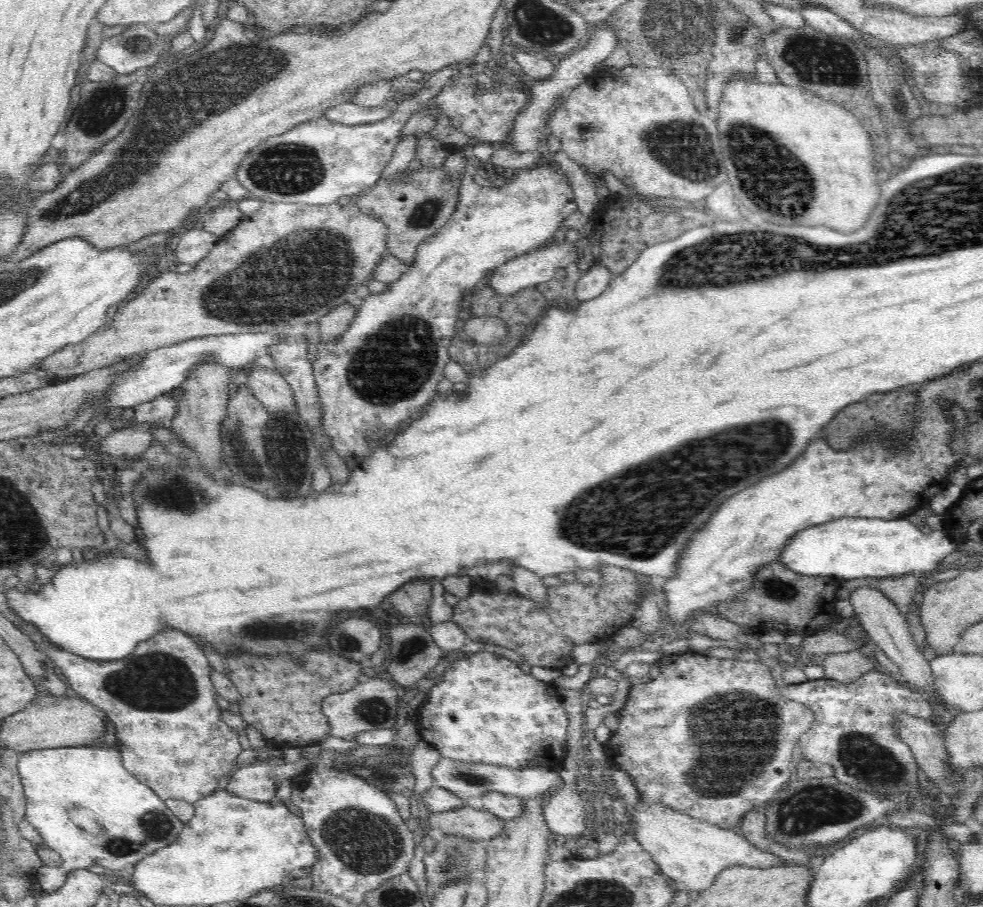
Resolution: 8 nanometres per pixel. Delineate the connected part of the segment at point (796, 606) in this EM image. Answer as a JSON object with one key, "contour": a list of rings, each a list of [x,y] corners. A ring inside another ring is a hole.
{"contour":[[[772,562],[760,568],[759,574],[751,584],[750,589],[738,593],[732,600],[720,602],[713,609],[717,616],[727,618],[730,622],[737,625],[746,626],[752,632],[767,632],[773,628],[779,630],[785,636],[796,634],[797,631],[803,632],[804,636],[818,634],[822,628],[828,624],[837,624],[843,617],[835,608],[838,598],[838,580],[830,580],[826,576],[802,576],[790,570],[782,562]],[[834,588],[834,600],[830,598]]]}

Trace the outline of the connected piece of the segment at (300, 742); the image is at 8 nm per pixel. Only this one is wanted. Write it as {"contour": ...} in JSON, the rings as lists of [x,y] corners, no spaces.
{"contour":[[[310,649],[301,658],[303,663],[294,661],[290,656],[276,656],[276,658],[231,654],[223,659],[228,663],[227,677],[236,685],[241,699],[237,702],[241,718],[260,732],[266,741],[275,742],[279,747],[304,747],[314,741],[322,741],[330,732],[326,715],[321,711],[321,702],[328,696],[346,692],[354,688],[364,678],[364,666],[356,661],[338,656],[332,650]]]}

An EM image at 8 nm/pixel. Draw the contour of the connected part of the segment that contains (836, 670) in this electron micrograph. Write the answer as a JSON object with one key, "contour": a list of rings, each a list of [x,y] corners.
{"contour":[[[860,649],[828,655],[822,662],[826,679],[850,684],[865,672],[874,670],[874,659]]]}

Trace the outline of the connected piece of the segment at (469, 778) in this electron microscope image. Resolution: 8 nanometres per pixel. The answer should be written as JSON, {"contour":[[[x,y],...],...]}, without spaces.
{"contour":[[[443,756],[438,760],[438,764],[432,770],[434,787],[441,787],[453,794],[459,796],[460,799],[481,798],[490,792],[497,791],[506,795],[516,796],[520,799],[538,799],[544,794],[550,795],[555,791],[556,784],[560,780],[558,771],[550,768],[542,768],[538,766],[530,766],[524,770],[516,770],[506,766],[492,766],[483,762],[458,762],[450,760]]]}

